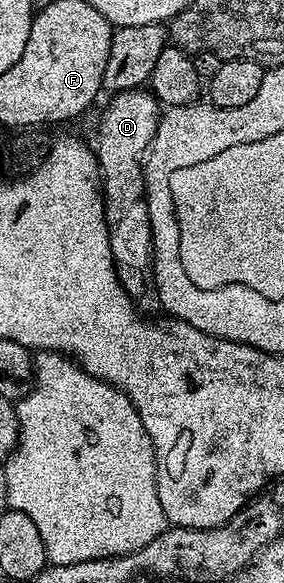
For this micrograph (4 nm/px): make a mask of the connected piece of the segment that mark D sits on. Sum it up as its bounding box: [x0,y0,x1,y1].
[96,89,163,315]

